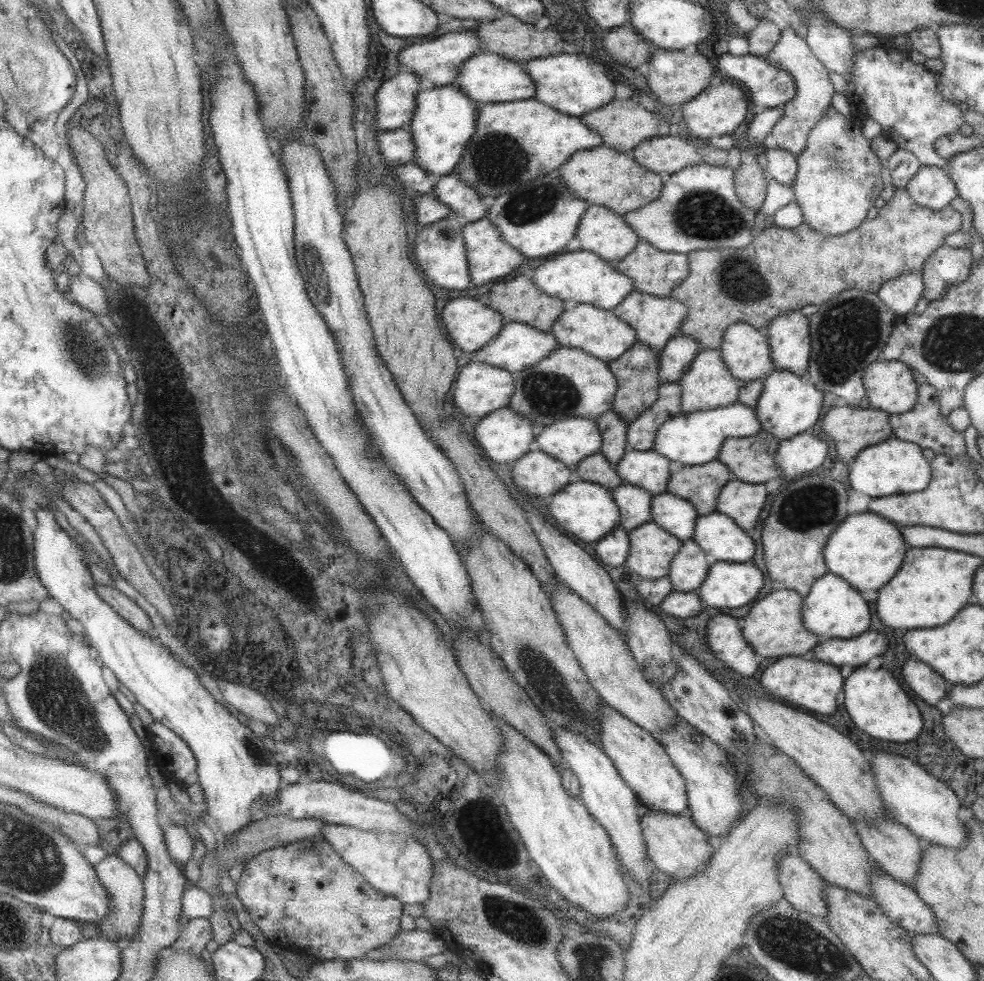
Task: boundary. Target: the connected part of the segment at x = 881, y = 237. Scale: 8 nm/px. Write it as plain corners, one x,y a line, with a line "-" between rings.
895,188
892,198
878,209
874,220
865,218
857,228
842,235
821,234
805,222
795,228
772,224
758,232
746,247
717,247
688,252
688,276
670,290
670,297
687,307
687,314
679,325
679,334
693,337
701,349
715,350
720,348
723,331
729,323
746,322
766,332
765,328
774,316
799,310
806,304
820,305
842,290
859,289
875,293
887,280
909,273
921,274
925,259
943,244
947,234
958,231
960,226
961,214
948,205
933,211
913,203
904,188

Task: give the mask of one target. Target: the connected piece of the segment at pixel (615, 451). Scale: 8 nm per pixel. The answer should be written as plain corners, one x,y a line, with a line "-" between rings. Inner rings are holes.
612,410
605,411
595,420
595,426
601,435
601,446
599,453
611,465
616,465
623,456
625,444
625,431
627,423
619,419

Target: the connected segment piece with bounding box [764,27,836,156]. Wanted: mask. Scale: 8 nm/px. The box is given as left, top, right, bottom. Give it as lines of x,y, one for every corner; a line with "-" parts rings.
790,27
780,32
778,41
768,50
764,59
771,66
784,70
793,79
795,94
791,100
780,106
781,116
771,127
770,134
775,138
778,148
797,156
801,150
805,149
808,132
826,113
832,96
836,92
833,91
833,86
827,77
828,70
815,58
804,38
797,36

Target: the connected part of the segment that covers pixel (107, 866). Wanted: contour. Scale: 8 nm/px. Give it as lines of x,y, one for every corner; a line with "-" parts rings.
117,854
106,856
94,867
97,869
104,887
111,895
111,916
107,916
104,921
95,923
96,927
100,930
98,936
105,940
114,940
114,942
123,945
131,943
131,940
138,936
142,923
143,909
145,909
146,887
144,877

